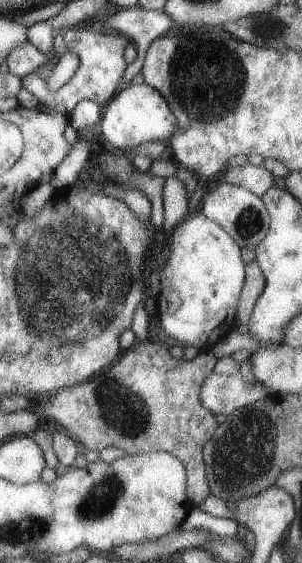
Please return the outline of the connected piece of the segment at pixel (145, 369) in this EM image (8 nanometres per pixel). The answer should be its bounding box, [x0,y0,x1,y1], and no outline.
[32,340,217,507]

